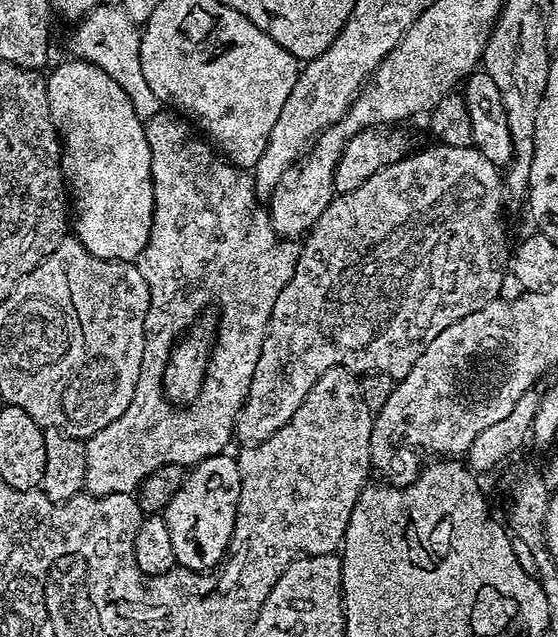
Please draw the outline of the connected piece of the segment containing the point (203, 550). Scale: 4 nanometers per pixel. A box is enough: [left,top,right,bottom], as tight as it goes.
[164,452,242,572]

